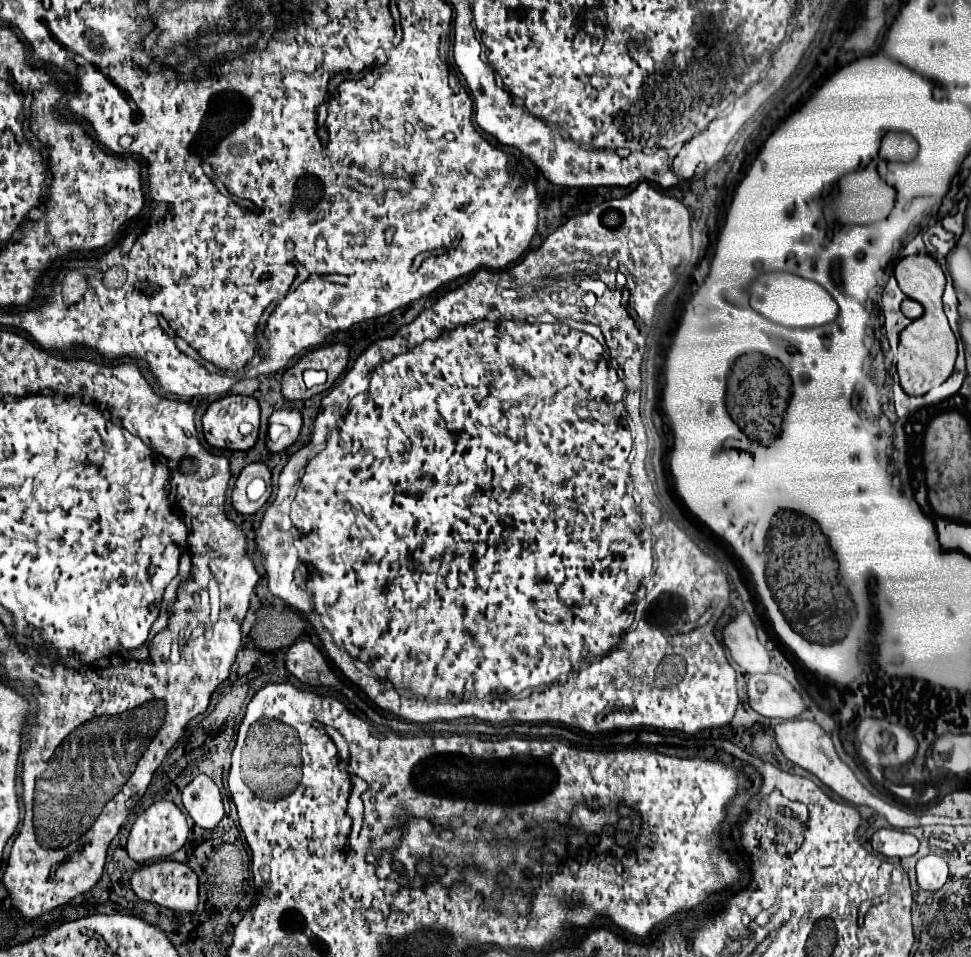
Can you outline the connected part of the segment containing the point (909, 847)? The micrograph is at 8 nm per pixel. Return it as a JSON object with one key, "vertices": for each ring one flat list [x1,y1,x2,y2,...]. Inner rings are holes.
{"vertices":[[878,829,870,843,884,857,910,857,918,851,918,839,896,829]]}

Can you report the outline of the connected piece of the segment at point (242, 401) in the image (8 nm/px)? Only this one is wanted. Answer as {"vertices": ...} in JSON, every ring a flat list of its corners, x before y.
{"vertices":[[228,395,214,401,202,417,204,437,216,449,246,451,254,447,258,439,258,425,260,425,260,405,254,397,244,397,244,395]]}

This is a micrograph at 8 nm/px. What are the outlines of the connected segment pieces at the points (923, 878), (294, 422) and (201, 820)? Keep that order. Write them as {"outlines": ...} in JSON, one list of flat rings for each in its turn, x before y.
{"outlines":[[[930,853,922,857,916,865,916,875,918,875,918,887,926,891,936,891,940,889,946,879,948,879,948,865,942,857]],[[278,409,270,415,268,423,270,435,266,439,266,447,272,453,280,453,298,439,302,429,302,413,298,409]],[[198,775,182,791,182,803,196,825,212,829,224,817,222,795,208,775]]]}

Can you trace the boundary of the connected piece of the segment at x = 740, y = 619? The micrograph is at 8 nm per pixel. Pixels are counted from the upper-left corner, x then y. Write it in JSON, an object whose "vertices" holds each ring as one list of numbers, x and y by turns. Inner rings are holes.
{"vertices":[[738,613,722,631,724,645,728,647,732,659,748,675,768,673,770,657,766,647,756,637,756,627,748,613]]}

